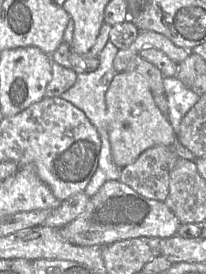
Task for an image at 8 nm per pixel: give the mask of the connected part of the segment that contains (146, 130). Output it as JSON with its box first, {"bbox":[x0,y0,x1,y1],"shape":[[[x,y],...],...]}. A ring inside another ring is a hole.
{"bbox":[105,70,175,169],"shape":[[[127,70],[116,73],[105,94],[105,101],[112,158],[120,169],[134,163],[150,147],[172,147],[175,141],[172,125],[157,107],[142,75]]]}

